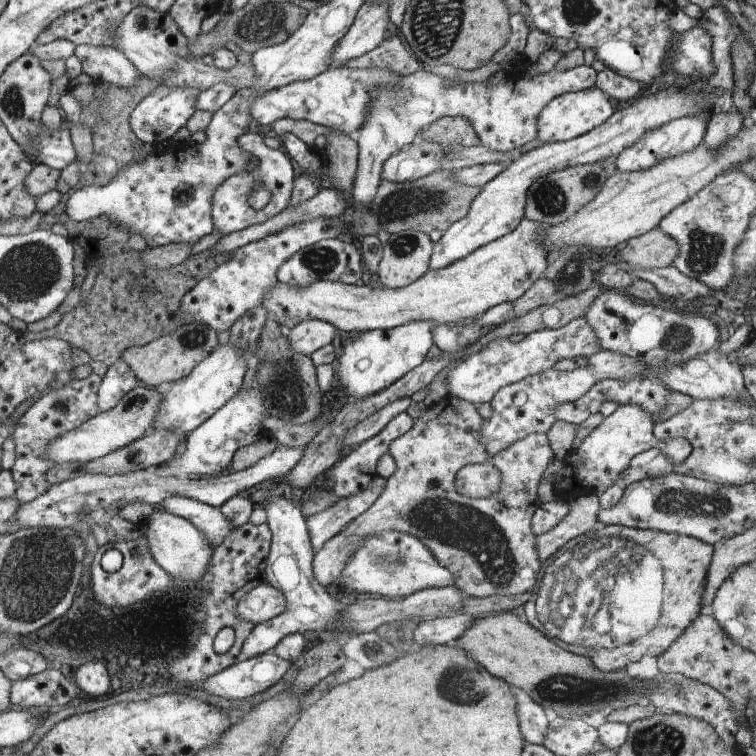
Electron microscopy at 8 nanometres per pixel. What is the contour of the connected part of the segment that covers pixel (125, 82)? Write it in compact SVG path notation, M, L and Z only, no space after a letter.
M82 44L75 48L75 55L80 59L83 72L97 83L110 82L118 88L132 88L142 74L116 46L92 46Z

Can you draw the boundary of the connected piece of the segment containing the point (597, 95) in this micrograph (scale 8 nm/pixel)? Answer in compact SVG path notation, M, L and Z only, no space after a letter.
M590 88L557 96L541 112L538 120L538 138L543 143L569 141L605 123L616 111L617 105L600 88Z

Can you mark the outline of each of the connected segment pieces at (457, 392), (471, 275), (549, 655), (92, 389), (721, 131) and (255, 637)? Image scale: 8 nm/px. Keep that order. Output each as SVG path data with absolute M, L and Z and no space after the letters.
M585 316L576 318L558 329L545 329L527 334L519 342L509 338L492 340L480 352L468 356L460 364L446 374L446 388L449 395L462 398L470 404L491 402L494 395L503 387L547 370L552 370L554 364L566 358L587 357L604 351L600 346L598 334L590 328Z
M524 218L509 234L481 246L442 270L429 270L424 277L399 289L372 288L369 284L348 285L332 280L316 280L302 288L277 281L276 286L266 292L262 306L290 329L300 322L318 319L335 325L343 337L371 330L391 330L413 321L430 321L438 325L461 322L483 314L501 302L518 300L545 275L552 255L542 244L542 234L550 227Z
M512 611L475 619L456 644L494 676L521 688L540 706L553 709L559 717L584 718L595 713L608 715L614 710L625 710L629 705L647 703L650 690L656 688L656 680L646 682L630 677L625 669L606 673L594 668L588 657L564 650L529 621L519 620Z
M92 373L84 379L74 379L64 388L58 388L50 394L45 394L40 399L35 399L34 404L26 410L25 414L15 423L12 440L17 449L17 460L11 468L15 482L15 497L21 503L30 503L38 496L48 492L52 484L47 481L46 474L53 466L50 460L44 458L48 446L58 440L62 434L80 428L87 420L93 419L98 413L98 388L99 375Z
M734 105L730 112L716 111L709 115L703 142L710 150L718 150L722 144L732 140L746 123L745 116Z
M276 497L264 506L267 512L267 524L272 530L272 542L270 543L269 555L266 566L263 568L263 576L266 583L285 594L286 610L272 620L264 620L255 625L250 636L244 640L240 650L242 660L251 659L255 656L272 651L274 646L285 636L292 633L304 634L308 630L346 630L340 628L340 618L344 604L338 602L316 580L313 558L315 552L310 542L305 515L301 508L284 498Z

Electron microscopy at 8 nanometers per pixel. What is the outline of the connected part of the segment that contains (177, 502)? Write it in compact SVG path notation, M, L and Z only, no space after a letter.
M170 496L162 502L160 507L195 524L208 538L212 548L218 548L234 528L219 507L213 507L191 498Z

